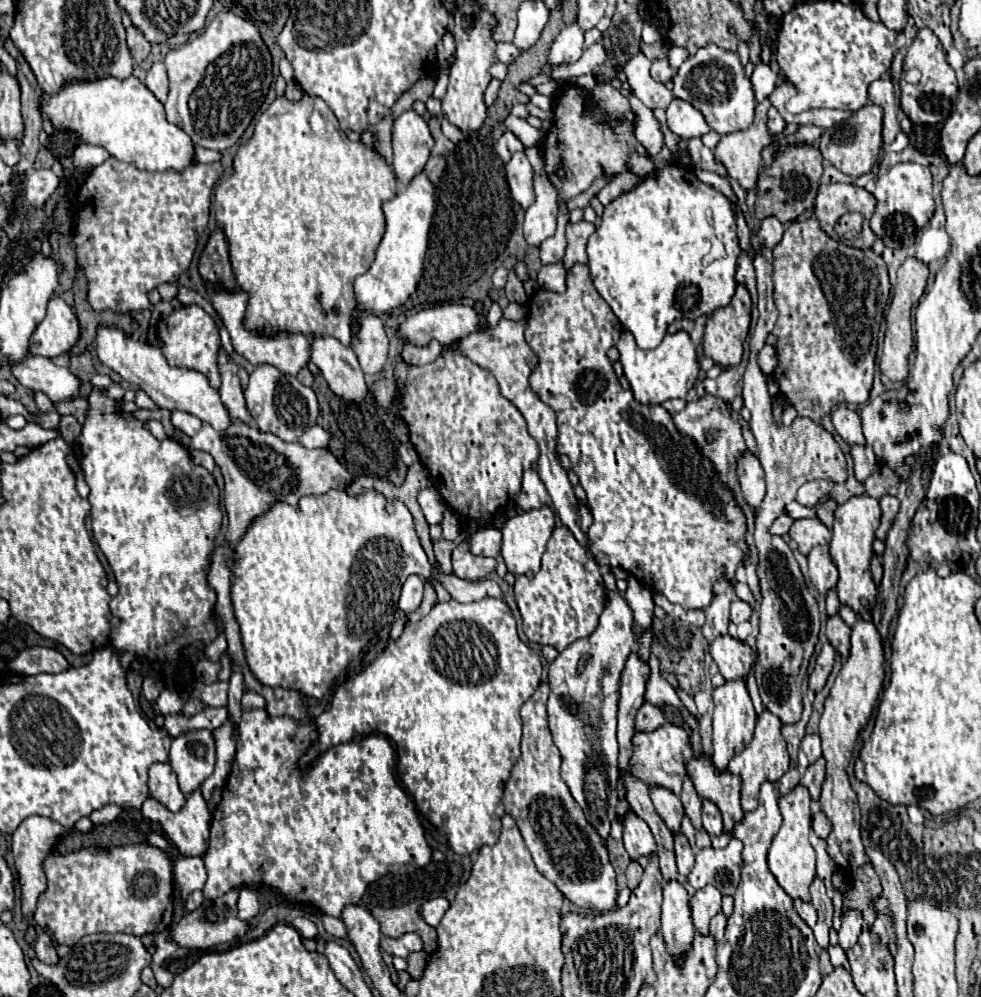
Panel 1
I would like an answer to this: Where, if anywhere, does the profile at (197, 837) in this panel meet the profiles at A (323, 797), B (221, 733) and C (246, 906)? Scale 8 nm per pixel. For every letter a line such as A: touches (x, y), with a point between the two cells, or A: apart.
A: touches (209, 834)
B: touches (202, 796)
C: apart

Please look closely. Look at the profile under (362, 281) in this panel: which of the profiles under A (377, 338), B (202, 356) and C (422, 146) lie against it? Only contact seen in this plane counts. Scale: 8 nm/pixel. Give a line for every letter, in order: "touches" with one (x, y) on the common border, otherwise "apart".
A: touches (373, 315)
B: apart
C: touches (412, 179)

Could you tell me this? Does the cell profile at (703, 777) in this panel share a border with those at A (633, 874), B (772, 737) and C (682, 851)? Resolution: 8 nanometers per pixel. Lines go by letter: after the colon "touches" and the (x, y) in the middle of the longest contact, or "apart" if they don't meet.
A: apart
B: touches (740, 788)
C: apart

